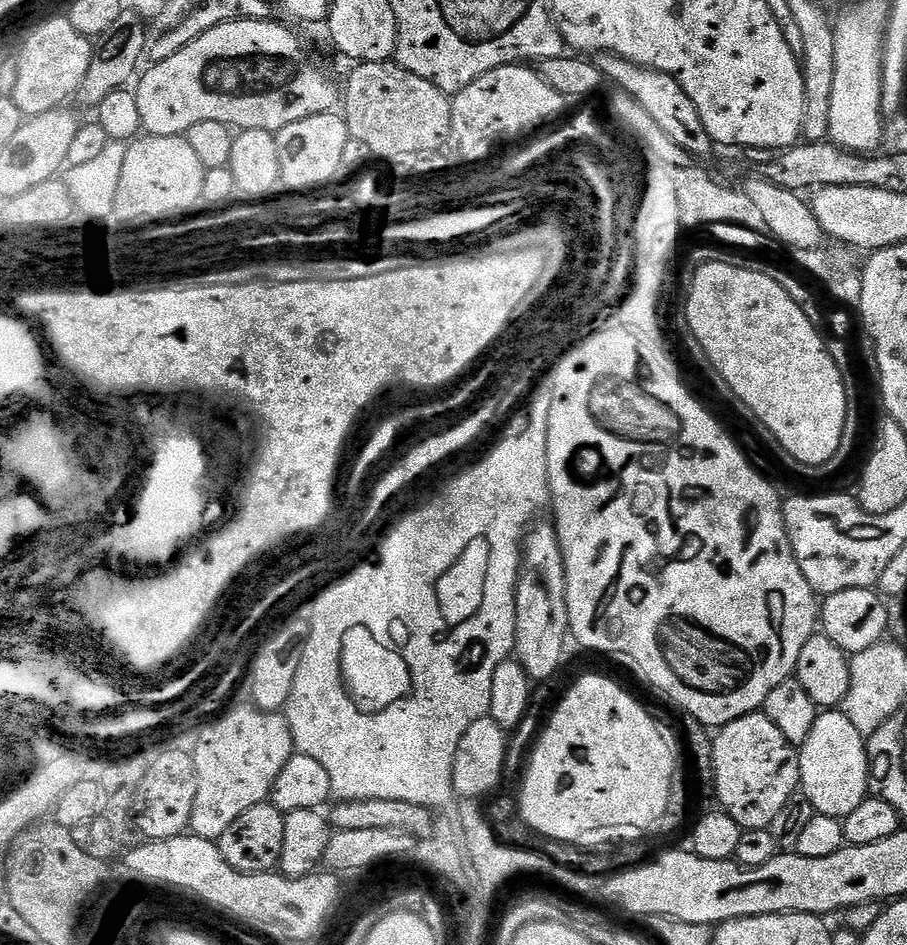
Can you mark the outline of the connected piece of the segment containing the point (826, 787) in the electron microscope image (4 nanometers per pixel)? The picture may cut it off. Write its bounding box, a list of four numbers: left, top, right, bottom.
[799,710,870,818]

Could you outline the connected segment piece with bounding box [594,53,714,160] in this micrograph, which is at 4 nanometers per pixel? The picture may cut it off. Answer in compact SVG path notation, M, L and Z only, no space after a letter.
M599 53L595 57L594 63L605 79L614 80L621 91L634 97L675 144L684 148L695 159L702 160L702 158L711 156L714 145L709 138L708 131L701 124L701 116L698 114L697 107L672 75L638 67L629 60L608 53Z

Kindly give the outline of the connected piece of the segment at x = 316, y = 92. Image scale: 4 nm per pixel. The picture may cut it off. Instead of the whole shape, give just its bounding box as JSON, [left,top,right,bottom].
[134,18,338,136]

